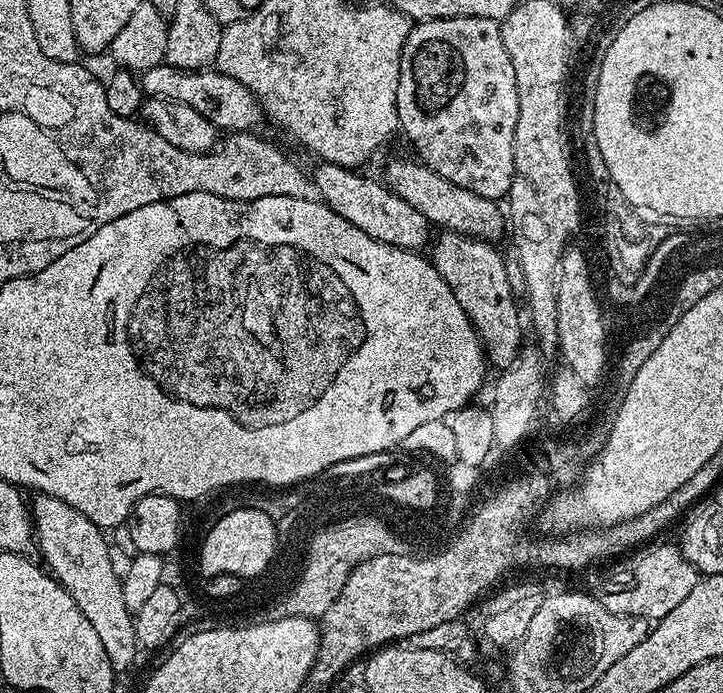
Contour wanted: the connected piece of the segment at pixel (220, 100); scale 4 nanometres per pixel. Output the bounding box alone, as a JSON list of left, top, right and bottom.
[138,63,266,134]

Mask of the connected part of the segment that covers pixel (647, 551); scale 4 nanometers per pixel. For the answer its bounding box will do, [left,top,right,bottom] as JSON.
[596,543,698,622]

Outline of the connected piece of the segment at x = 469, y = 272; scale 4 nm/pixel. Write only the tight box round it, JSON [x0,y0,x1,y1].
[430,230,525,370]

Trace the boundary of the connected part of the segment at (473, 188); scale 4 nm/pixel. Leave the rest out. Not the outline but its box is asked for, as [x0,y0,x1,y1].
[396,16,518,201]

